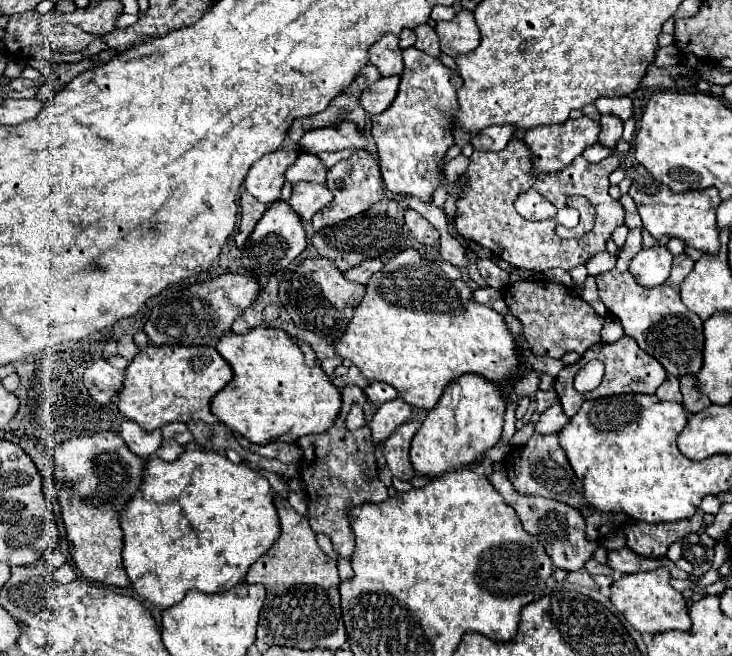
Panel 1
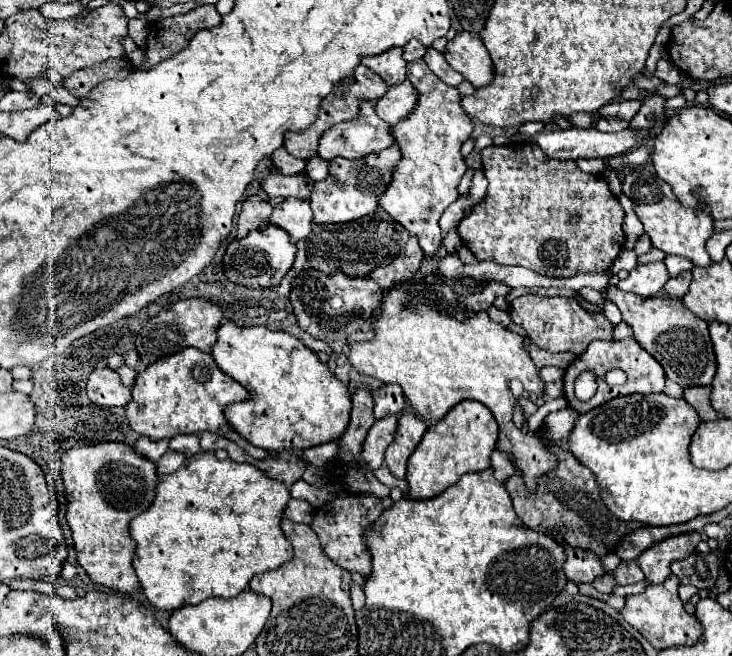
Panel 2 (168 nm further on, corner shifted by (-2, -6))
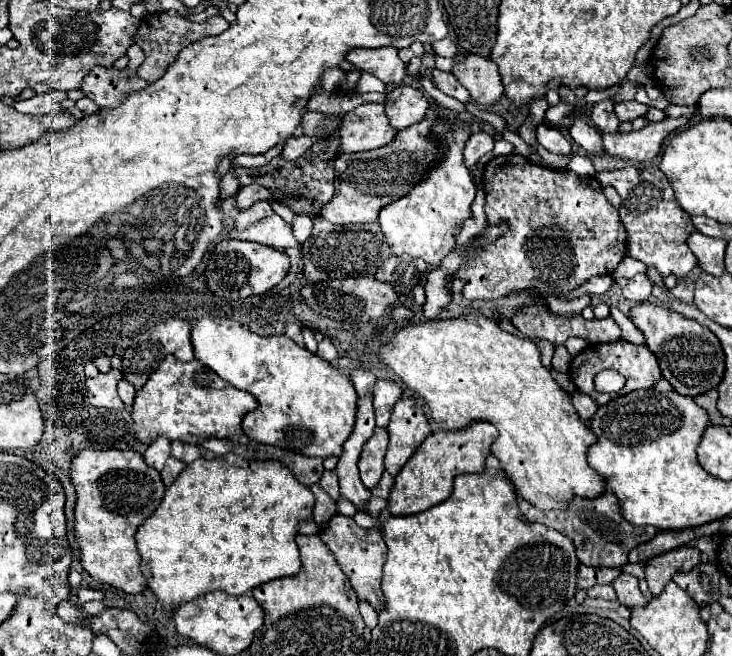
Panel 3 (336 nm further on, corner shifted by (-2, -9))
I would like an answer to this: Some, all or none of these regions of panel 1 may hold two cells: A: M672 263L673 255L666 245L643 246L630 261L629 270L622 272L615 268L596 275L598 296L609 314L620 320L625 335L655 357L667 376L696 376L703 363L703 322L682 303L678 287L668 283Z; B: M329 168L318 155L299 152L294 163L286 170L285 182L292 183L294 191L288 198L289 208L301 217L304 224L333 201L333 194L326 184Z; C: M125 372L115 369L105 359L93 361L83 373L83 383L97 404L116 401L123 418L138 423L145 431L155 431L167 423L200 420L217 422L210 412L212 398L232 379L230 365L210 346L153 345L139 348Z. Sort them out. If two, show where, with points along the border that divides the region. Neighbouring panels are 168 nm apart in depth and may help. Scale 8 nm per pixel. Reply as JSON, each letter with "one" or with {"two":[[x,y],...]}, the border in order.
{"A":{"two":[[628,270],[633,278],[643,286],[653,287],[657,284],[667,283]]},"B":{"two":[[293,184],[301,180],[325,184]]},"C":{"two":[[125,372],[122,383],[116,392],[116,400]]}}

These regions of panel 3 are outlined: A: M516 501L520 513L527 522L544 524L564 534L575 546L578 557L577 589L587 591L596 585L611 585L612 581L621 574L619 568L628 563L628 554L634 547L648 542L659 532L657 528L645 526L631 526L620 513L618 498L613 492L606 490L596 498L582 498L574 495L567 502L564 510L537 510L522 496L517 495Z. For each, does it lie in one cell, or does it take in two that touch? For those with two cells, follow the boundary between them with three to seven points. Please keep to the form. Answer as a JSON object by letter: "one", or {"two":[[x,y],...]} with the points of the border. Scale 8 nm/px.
{"A":{"two":[[579,563],[590,566],[616,567],[618,569]]}}

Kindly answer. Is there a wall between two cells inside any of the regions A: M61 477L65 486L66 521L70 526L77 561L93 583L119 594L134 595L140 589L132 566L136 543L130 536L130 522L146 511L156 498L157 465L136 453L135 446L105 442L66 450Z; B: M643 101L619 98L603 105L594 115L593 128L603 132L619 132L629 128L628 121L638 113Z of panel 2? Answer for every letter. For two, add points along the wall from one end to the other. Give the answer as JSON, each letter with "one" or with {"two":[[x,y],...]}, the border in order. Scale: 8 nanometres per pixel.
{"A":"one","B":{"two":[[596,115],[618,116],[627,122]]}}

